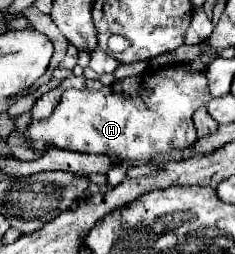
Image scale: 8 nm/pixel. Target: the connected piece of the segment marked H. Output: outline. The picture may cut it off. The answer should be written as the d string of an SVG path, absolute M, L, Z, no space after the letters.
M200 61L182 63L170 69L158 69L150 75L142 73L124 81L116 81L100 91L70 89L62 95L58 109L46 121L32 121L26 133L26 141L34 141L36 147L52 143L60 149L78 153L102 153L116 155L116 171L108 171L108 183L120 185L126 179L128 161L140 161L148 165L158 153L182 151L194 145L196 129L192 115L198 107L206 107L210 101L206 65Z

